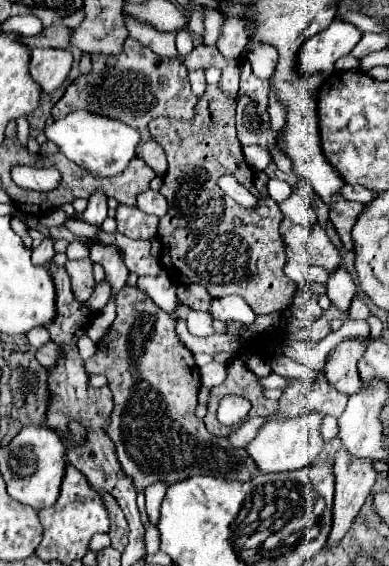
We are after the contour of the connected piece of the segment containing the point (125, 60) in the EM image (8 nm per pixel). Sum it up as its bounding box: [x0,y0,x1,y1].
[53,38,197,174]

